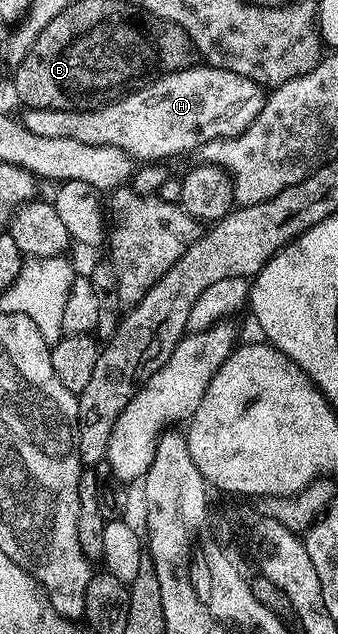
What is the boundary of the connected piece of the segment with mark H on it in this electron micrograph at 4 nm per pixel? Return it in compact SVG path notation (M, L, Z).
M207 64L163 74L144 85L108 106L83 110L25 109L20 121L38 136L118 147L137 161L160 162L212 140L240 135L257 118L265 100L263 89L248 77Z

